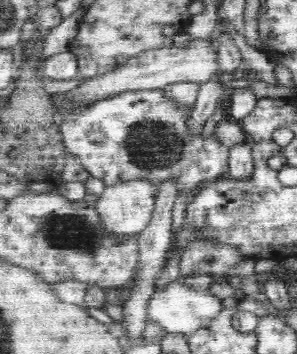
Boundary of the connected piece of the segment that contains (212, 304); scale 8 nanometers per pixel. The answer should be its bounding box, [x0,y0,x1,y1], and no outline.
[148,280,222,335]

